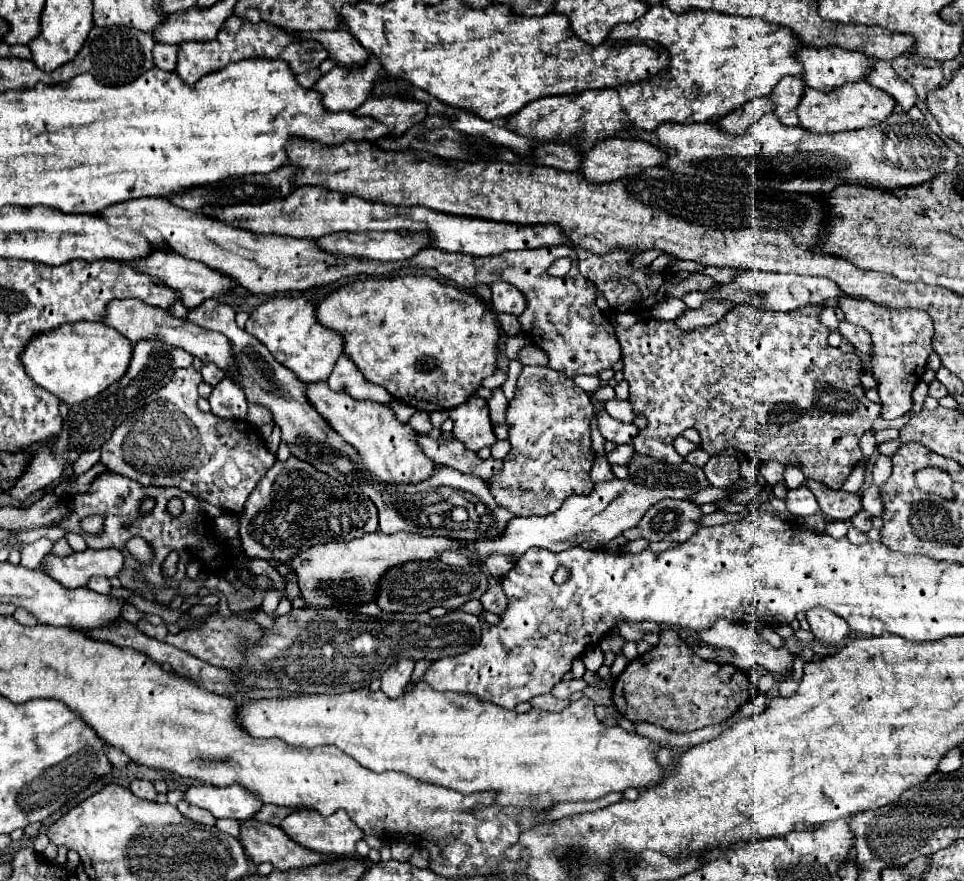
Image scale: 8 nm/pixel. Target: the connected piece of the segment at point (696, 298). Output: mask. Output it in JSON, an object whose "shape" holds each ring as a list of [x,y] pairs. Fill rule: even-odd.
{"shape":[[[699,291],[687,293],[687,295],[683,297],[683,301],[685,301],[685,305],[687,305],[689,309],[697,309],[697,307],[701,307],[705,299],[707,299],[707,293],[699,293]]]}

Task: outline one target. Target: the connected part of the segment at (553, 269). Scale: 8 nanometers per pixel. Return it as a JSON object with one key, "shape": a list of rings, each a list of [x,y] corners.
{"shape":[[[561,258],[556,260],[548,269],[549,274],[556,277],[567,275],[571,268],[572,261],[569,258]]]}

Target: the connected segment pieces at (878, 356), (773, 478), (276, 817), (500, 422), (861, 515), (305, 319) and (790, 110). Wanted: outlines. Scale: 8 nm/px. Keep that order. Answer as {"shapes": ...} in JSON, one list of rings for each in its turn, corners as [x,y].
{"shapes":[[[[843,297],[839,299],[841,309],[845,311],[845,319],[853,325],[861,325],[867,329],[873,337],[873,359],[871,359],[871,373],[879,381],[879,397],[881,397],[881,419],[895,419],[905,415],[913,401],[911,391],[919,383],[927,359],[933,353],[933,319],[929,313],[921,309],[889,309],[889,307],[877,307],[875,303],[869,303],[865,299],[851,299]]],[[[763,463],[761,465],[761,473],[767,481],[767,485],[777,485],[783,481],[783,473],[785,473],[785,467],[781,463]]],[[[263,805],[261,811],[253,817],[255,821],[263,821],[263,823],[273,823],[273,825],[279,825],[283,821],[283,817],[287,817],[291,811],[291,807],[277,807],[277,805]]],[[[501,387],[493,389],[493,395],[491,399],[487,401],[489,405],[489,417],[491,417],[491,423],[493,423],[493,429],[495,429],[495,435],[497,439],[507,439],[507,423],[505,423],[505,411],[507,411],[507,399],[501,391]]],[[[859,511],[857,515],[853,515],[851,523],[853,523],[853,527],[857,527],[857,529],[867,533],[871,529],[871,515],[867,511]]],[[[273,297],[259,305],[247,319],[245,331],[267,345],[271,355],[285,367],[289,367],[301,381],[319,383],[327,381],[339,355],[343,353],[341,333],[321,325],[317,321],[317,309],[303,297]]],[[[783,77],[777,87],[773,89],[773,101],[777,103],[775,115],[781,119],[781,123],[793,127],[799,125],[799,115],[797,115],[797,107],[801,103],[801,95],[803,95],[803,81],[797,77]]]]}

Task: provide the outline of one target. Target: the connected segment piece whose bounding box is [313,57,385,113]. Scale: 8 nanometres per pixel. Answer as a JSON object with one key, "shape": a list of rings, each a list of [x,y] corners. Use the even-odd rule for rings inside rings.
{"shape":[[[371,57],[359,71],[333,67],[313,85],[313,89],[321,93],[321,101],[329,111],[355,111],[371,95],[373,79],[377,79],[379,75],[385,75],[385,71],[381,63]]]}

